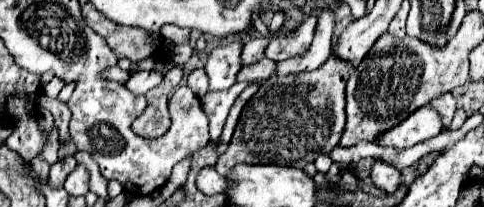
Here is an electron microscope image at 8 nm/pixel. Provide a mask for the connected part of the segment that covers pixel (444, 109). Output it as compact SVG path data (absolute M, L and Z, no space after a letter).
M447 93L447 95L443 95L443 97L437 97L435 101L431 101L431 107L439 109L439 115L443 117L443 127L447 129L449 123L451 123L451 119L453 119L453 113L455 113L455 109L457 109L453 95Z

